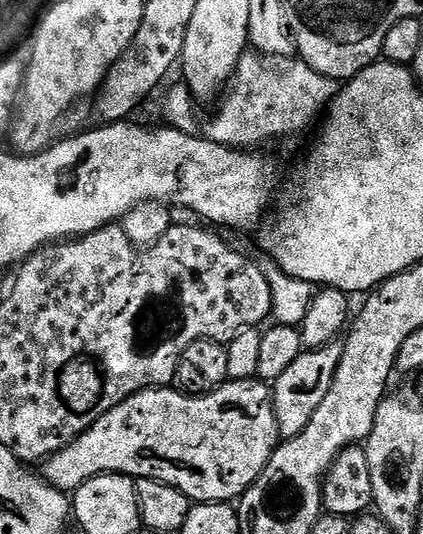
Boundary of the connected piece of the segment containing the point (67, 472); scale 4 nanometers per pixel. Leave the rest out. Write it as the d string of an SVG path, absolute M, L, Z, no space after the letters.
M256 378L250 380L229 380L226 384L221 384L208 390L205 396L183 396L182 393L175 392L174 389L175 387L172 386L147 388L126 397L121 404L114 406L106 414L102 414L81 436L77 436L75 440L69 440L63 448L60 448L53 456L49 456L47 460L43 461L42 468L44 469L42 469L42 475L46 483L54 486L62 493L71 494L76 491L78 486L82 486L82 482L86 482L90 478L117 472L119 476L130 476L141 480L160 480L163 484L174 486L182 494L186 494L188 500L197 504L222 504L239 501L245 490L262 474L262 470L266 470L273 452L276 451L278 433L269 385Z

